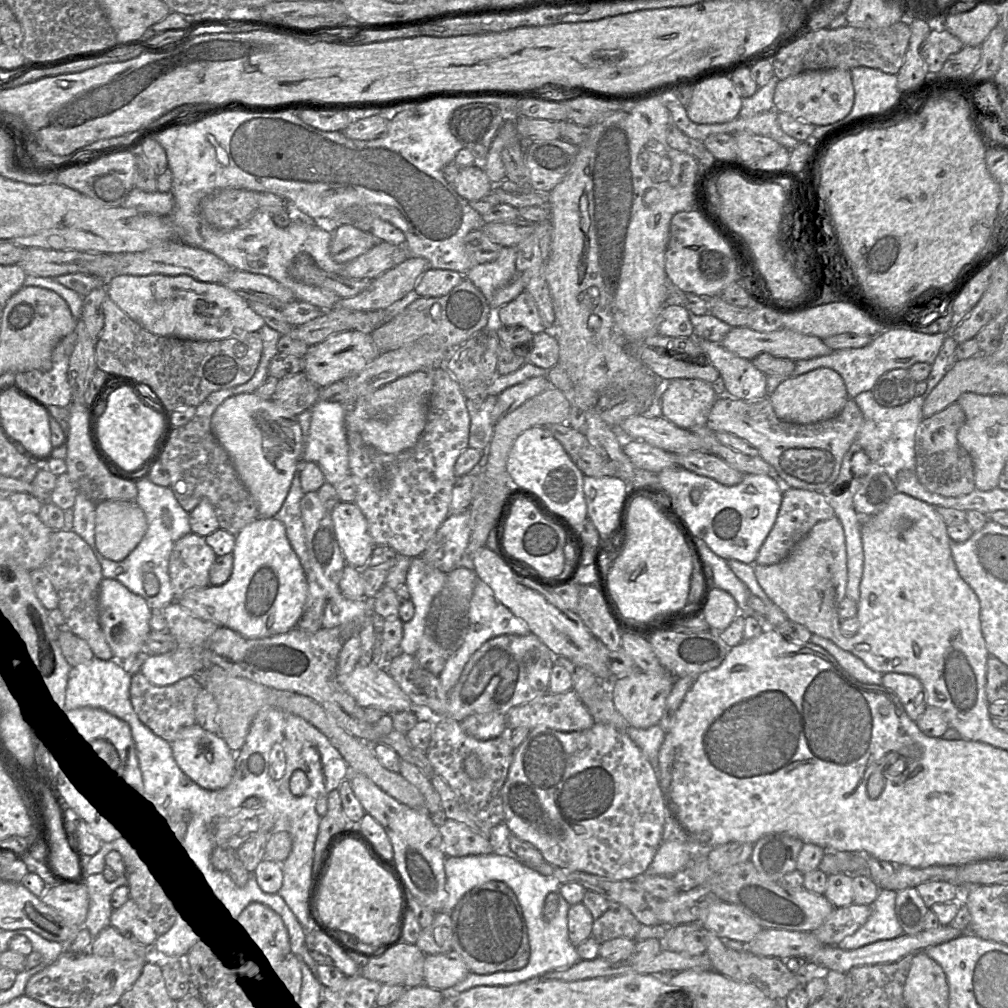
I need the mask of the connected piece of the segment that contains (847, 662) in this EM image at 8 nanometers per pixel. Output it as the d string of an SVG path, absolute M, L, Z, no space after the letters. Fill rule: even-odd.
M812 634L810 642L823 648L832 655L840 666L853 678L868 684L882 685L881 673L870 669L859 657L838 647L832 641Z

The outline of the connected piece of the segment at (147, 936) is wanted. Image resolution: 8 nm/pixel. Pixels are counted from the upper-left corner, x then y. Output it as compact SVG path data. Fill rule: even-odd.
M129 898L120 908L113 909L110 924L119 932L131 936L138 943L152 948L158 934L153 917Z

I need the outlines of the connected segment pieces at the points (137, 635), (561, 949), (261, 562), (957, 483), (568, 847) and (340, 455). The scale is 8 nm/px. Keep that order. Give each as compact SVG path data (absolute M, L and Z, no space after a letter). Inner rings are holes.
M103 578L98 596L99 622L113 659L121 662L141 653L146 636L151 631L151 609L146 601L114 579Z
M495 852L486 855L469 855L462 857L449 856L445 859L444 869L446 874L445 887L447 891L447 900L440 912L450 915L459 900L471 889L489 881L502 881L513 890L518 899L526 922L530 945L529 962L524 968L515 971L498 971L491 974L469 973L462 981L451 988L440 990L443 992L444 997L447 995L456 995L477 986L509 986L529 979L540 978L550 971L567 969L579 962L580 958L577 953L577 948L570 942L568 935L568 911L570 905L560 893L561 883L557 879L540 874L511 854L498 854ZM548 907L551 909L554 907L554 910L556 910L551 921L548 921L546 916Z
M257 518L235 536L232 555L233 569L225 583L191 588L176 597L174 602L189 609L196 617L211 621L219 627L229 628L247 639L282 634L296 627L306 603L308 584L300 561L287 539L284 525L276 518Z
M956 402L944 410L925 417L915 433L916 471L920 483L930 492L945 497L960 497L975 489L973 461L959 444L958 433L965 422L965 413Z
M594 723L590 729L573 732L533 728L515 750L501 796L510 834L537 848L547 863L612 881L634 880L645 873L666 825L657 772L628 734L610 724Z
M317 400L311 410L310 426L304 439L302 461L317 464L325 481L335 485L351 475L345 426L346 406L339 402Z

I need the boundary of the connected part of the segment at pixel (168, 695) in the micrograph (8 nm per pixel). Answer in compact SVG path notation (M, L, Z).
M139 672L131 674L131 704L140 721L155 735L171 743L181 729L196 724L194 703L202 688L195 677L189 676L170 685L156 686Z

